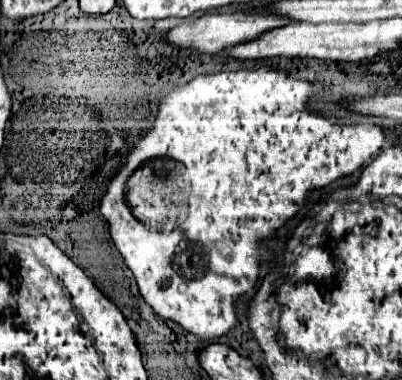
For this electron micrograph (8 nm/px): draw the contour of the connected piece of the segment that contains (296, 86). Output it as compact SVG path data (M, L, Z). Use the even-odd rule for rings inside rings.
M258 68L258 70L238 70L238 72L220 72L220 74L214 74L214 76L198 76L194 78L192 82L188 82L184 88L178 88L174 92L170 92L168 96L164 96L160 100L160 112L158 112L158 118L156 118L156 124L154 128L134 146L134 150L130 152L128 156L128 162L126 162L126 168L122 168L122 172L118 172L118 176L110 182L110 188L106 192L106 196L102 198L102 204L100 204L100 212L102 216L108 220L110 224L110 234L112 234L112 240L116 244L116 248L120 250L120 254L124 256L128 268L132 270L132 274L136 276L136 282L138 282L138 288L140 288L140 294L144 296L144 300L154 308L156 314L160 314L162 318L168 318L168 320L174 320L178 322L186 332L192 332L196 334L198 338L202 340L210 340L210 338L218 338L218 336L224 336L226 332L230 332L236 324L236 314L234 314L234 302L238 296L242 296L244 292L250 292L256 282L258 282L258 264L264 262L264 260L270 260L272 258L272 252L268 250L258 250L258 242L266 236L272 236L272 232L282 226L286 220L290 220L298 208L304 204L306 200L306 194L314 188L324 188L328 186L330 182L334 182L336 178L340 176L346 176L346 174L352 174L356 172L360 166L368 164L370 158L382 148L384 144L384 134L380 130L380 126L376 124L350 124L348 126L348 136L336 136L332 134L332 142L326 144L324 142L324 148L320 150L328 150L328 152L298 152L298 146L302 148L302 130L300 126L296 126L296 132L290 132L290 126L288 126L288 116L292 114L302 114L306 112L304 110L304 104L306 100L318 92L316 88L308 86L306 82L302 80L292 80L288 78L284 72L274 72L274 70L268 70L268 68ZM154 158L172 158L176 162L182 162L186 168L188 168L188 174L190 174L190 210L188 210L188 218L182 226L170 230L170 232L156 232L148 226L144 226L134 214L132 214L132 208L128 206L128 202L124 200L124 188L126 188L126 182L128 178L132 176L132 172L136 168L140 168L146 160L154 160Z

